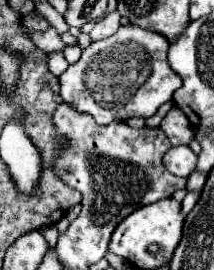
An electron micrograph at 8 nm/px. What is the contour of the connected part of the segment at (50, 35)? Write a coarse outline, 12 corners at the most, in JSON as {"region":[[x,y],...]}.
{"region":[[49,32],[27,34],[45,54],[62,51],[67,44],[57,36]]}

